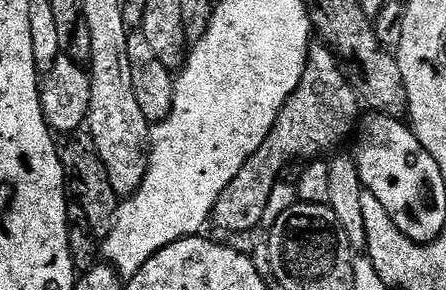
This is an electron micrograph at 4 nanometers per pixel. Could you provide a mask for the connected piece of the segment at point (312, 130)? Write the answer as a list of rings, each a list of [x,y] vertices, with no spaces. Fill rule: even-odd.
[[[324,45],[310,46],[309,59],[305,62],[299,85],[283,105],[267,141],[263,141],[247,165],[235,173],[235,181],[231,181],[231,185],[219,193],[213,206],[212,226],[217,226],[221,231],[255,230],[269,207],[269,198],[273,195],[273,186],[276,185],[281,170],[296,159],[317,161],[336,152],[340,148],[337,146],[348,135],[350,138],[354,134],[359,119],[357,107],[359,108],[357,94],[346,79],[336,54]]]

